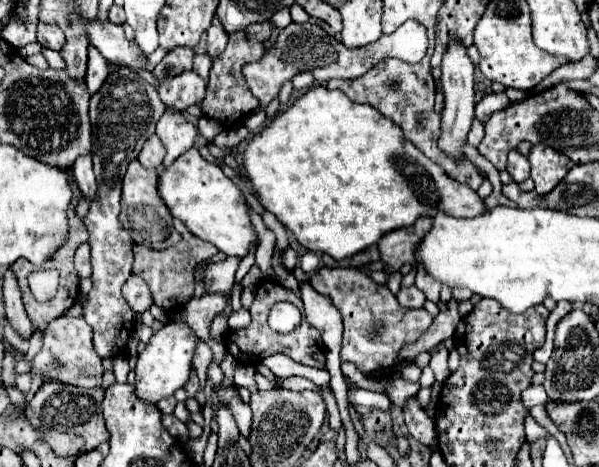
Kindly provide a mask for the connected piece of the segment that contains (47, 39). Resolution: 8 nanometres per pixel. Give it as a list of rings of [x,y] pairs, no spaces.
[[[38,22],[38,42],[46,48],[60,50],[64,46],[64,32],[56,24]]]

